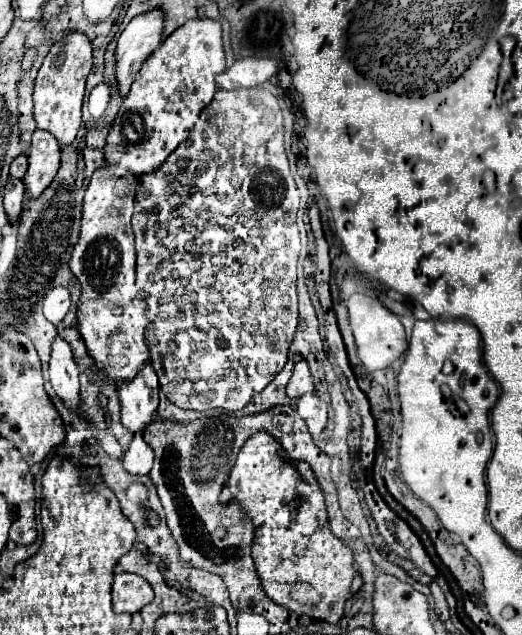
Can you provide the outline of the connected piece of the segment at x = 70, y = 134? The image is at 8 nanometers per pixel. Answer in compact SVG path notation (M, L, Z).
M66 33L60 41L56 41L40 71L34 85L34 121L38 129L52 133L60 145L60 149L74 143L78 129L82 125L82 103L86 79L92 69L92 47L82 33Z

